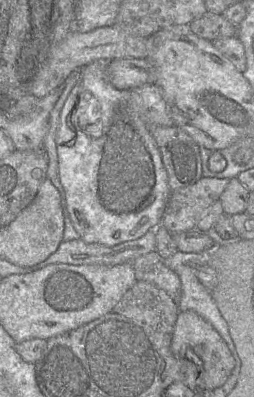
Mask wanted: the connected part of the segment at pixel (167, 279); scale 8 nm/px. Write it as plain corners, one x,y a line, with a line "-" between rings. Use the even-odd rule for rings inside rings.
154,251
138,257
131,265
136,280
149,282
164,290
178,304
181,294
180,279
163,261

